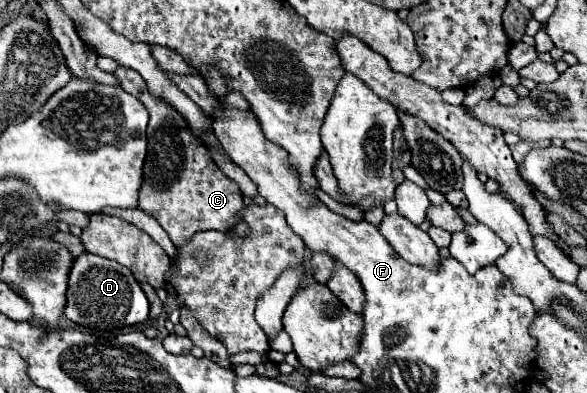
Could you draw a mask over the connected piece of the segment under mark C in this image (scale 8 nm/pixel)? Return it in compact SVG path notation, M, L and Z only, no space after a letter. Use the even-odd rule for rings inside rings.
M118 67L114 77L118 77L122 89L140 99L150 113L148 155L144 161L144 181L140 187L138 209L152 215L176 247L190 241L198 231L214 229L224 233L232 229L240 219L240 211L246 207L238 185L212 161L208 149L192 135L184 117L166 101L148 93L140 73L128 67Z

